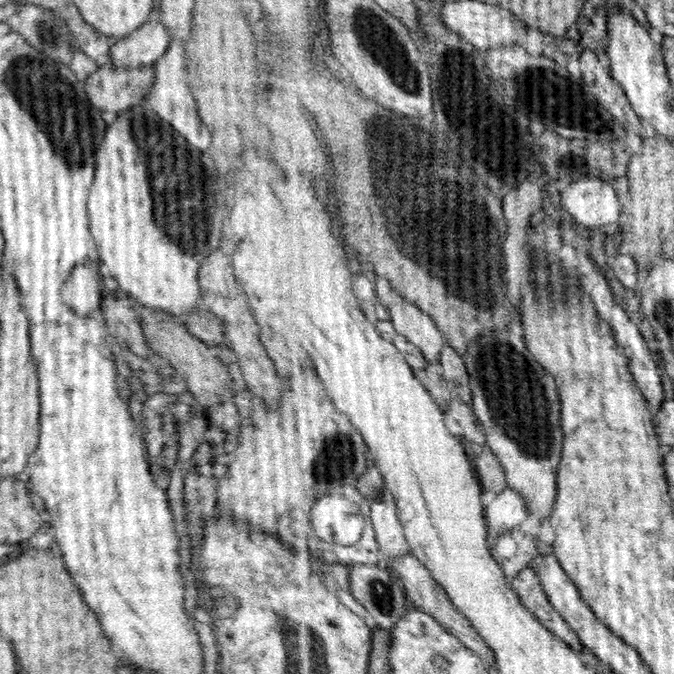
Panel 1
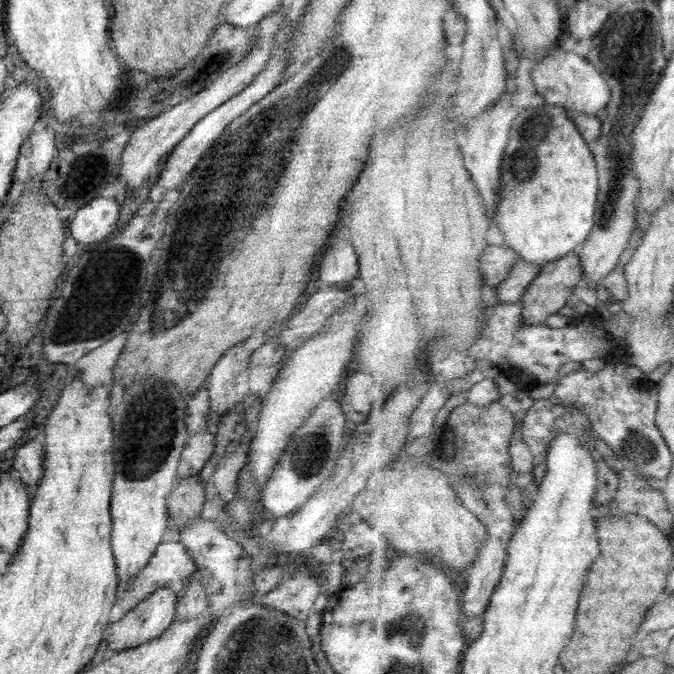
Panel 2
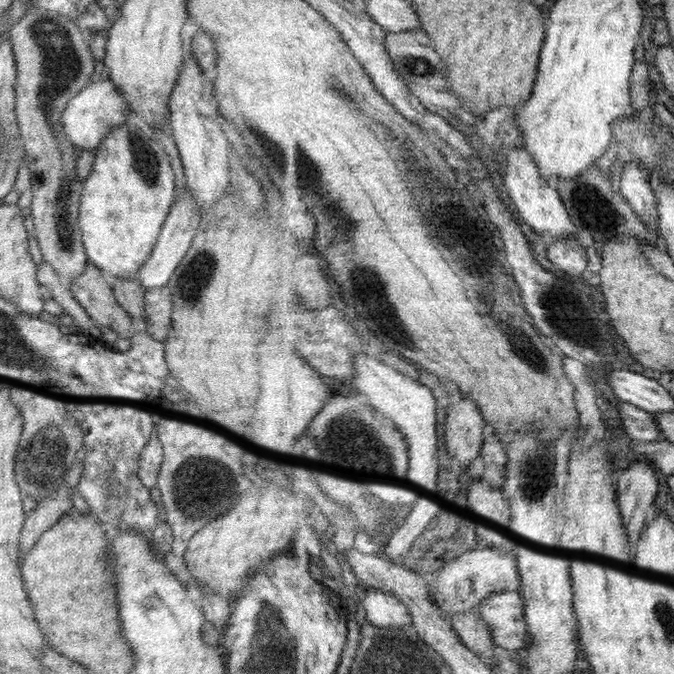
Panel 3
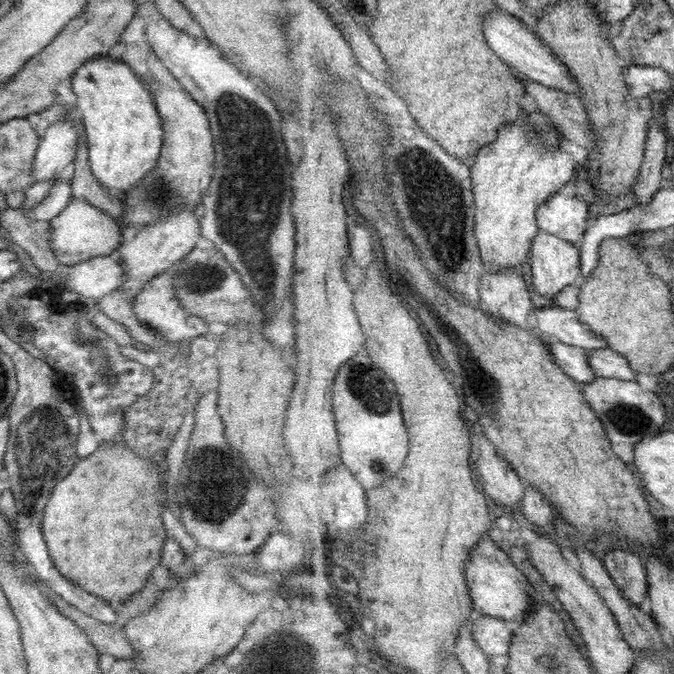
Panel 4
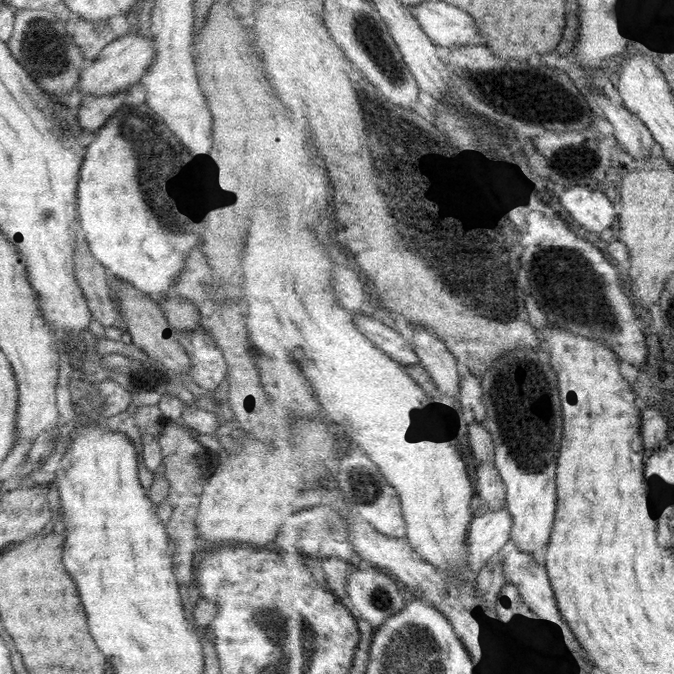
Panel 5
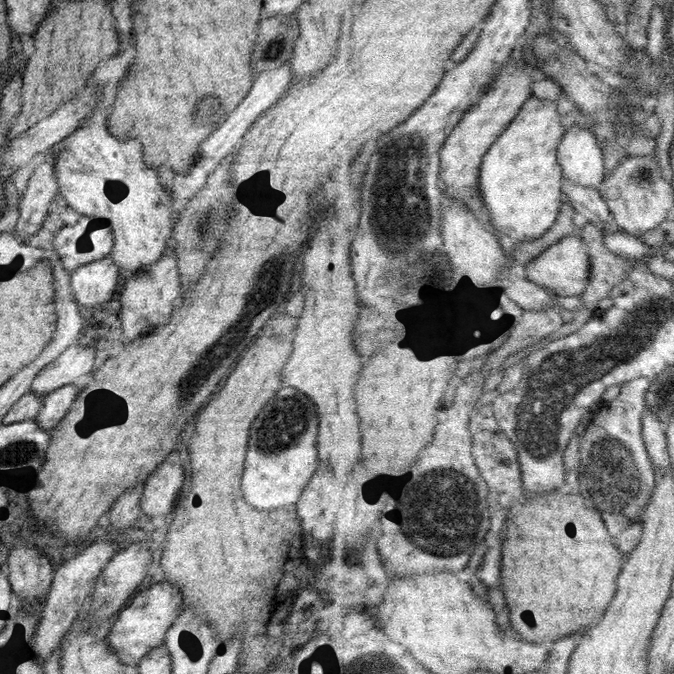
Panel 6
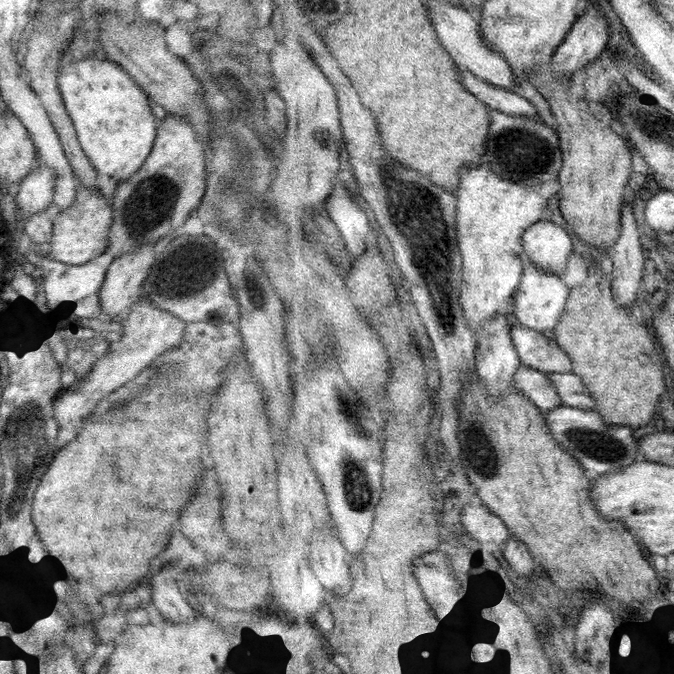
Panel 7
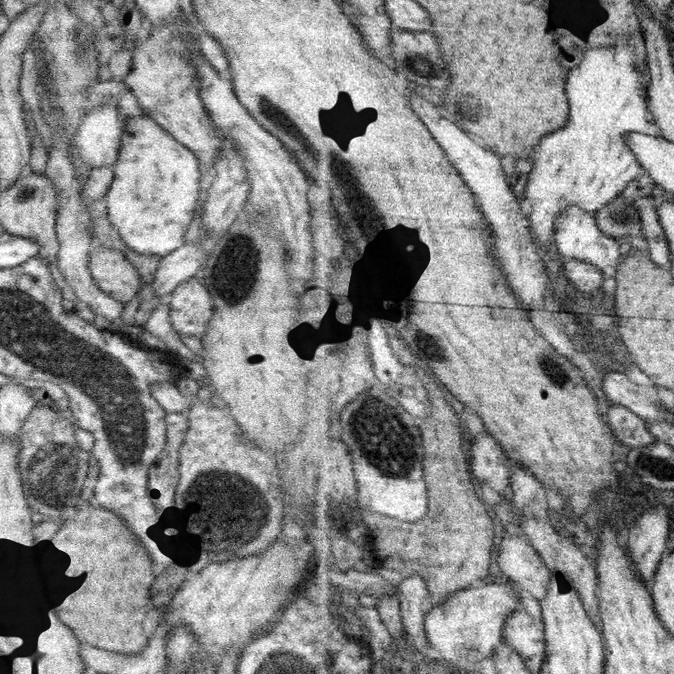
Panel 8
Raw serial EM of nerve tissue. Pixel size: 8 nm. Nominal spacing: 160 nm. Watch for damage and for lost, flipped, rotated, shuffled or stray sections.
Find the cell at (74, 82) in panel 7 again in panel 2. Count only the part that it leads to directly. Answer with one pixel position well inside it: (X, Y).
(548, 201)

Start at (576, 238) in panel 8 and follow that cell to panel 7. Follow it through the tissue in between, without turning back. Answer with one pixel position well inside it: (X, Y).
(547, 244)

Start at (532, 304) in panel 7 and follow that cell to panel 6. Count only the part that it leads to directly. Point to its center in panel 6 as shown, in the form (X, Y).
(94, 285)

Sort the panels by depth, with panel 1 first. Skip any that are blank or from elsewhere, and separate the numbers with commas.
1, 5, 2, 3, 8, 6, 4, 7

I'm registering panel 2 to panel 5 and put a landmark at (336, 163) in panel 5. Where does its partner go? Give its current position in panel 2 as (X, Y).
(335, 162)

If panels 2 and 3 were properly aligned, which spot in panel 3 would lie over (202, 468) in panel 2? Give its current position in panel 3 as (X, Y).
(470, 498)

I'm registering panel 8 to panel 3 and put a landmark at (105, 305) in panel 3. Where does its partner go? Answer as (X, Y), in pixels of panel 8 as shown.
(134, 298)

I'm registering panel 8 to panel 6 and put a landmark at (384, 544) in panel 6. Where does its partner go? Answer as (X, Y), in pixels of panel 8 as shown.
(276, 547)

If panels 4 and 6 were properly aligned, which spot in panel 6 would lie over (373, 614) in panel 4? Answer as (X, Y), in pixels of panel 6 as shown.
(283, 647)

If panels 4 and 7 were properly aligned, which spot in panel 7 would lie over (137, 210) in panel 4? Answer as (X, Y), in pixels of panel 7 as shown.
(135, 210)

